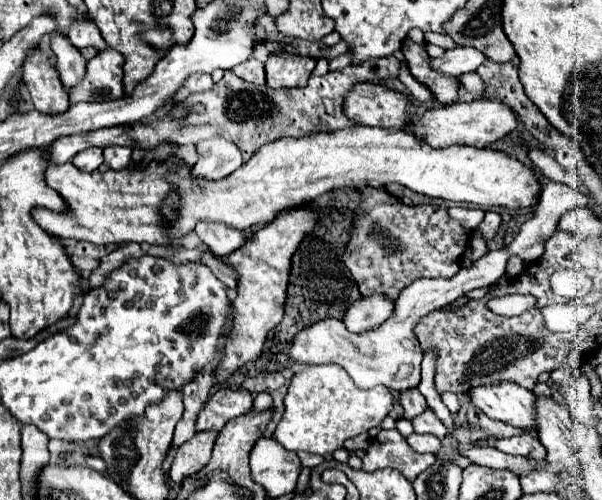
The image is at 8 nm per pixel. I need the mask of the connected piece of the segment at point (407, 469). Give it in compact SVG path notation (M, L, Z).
M380 430L370 444L370 454L366 450L366 456L362 458L362 470L372 472L380 468L394 468L414 482L420 472L434 464L434 460L436 458L432 454L414 452L398 430Z

